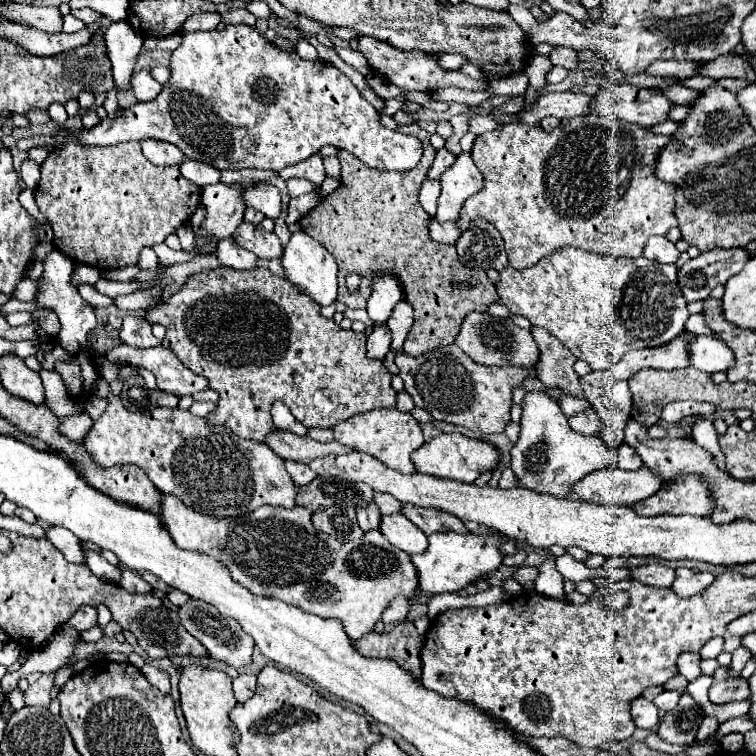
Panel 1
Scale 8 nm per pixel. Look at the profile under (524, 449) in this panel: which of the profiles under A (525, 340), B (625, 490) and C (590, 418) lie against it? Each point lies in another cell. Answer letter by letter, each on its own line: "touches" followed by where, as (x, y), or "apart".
A: apart
B: touches (590, 474)
C: touches (578, 433)

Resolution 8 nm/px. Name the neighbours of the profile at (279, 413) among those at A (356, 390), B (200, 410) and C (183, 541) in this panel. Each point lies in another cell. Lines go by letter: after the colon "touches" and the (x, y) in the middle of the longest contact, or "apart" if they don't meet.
A: touches (289, 411)
B: apart
C: apart

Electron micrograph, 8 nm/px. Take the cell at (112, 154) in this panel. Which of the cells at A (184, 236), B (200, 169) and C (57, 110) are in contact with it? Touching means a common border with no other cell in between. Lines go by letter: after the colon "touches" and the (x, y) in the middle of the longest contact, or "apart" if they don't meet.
A: touches (180, 225)
B: touches (188, 179)
C: apart

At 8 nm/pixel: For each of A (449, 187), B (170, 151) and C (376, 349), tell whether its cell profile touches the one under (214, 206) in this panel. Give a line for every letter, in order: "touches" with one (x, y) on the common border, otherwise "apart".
A: apart
B: apart
C: apart

